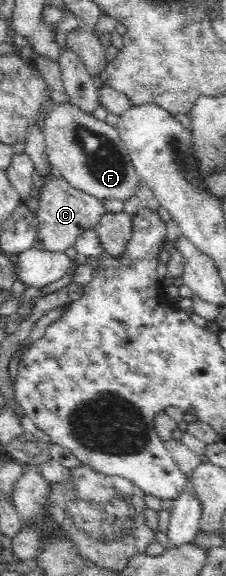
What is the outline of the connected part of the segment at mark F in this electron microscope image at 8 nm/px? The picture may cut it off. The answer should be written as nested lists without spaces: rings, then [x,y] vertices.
[[[68,102],[53,106],[43,121],[49,165],[56,168],[72,188],[100,200],[125,201],[136,196],[140,180],[116,126],[98,120]]]

